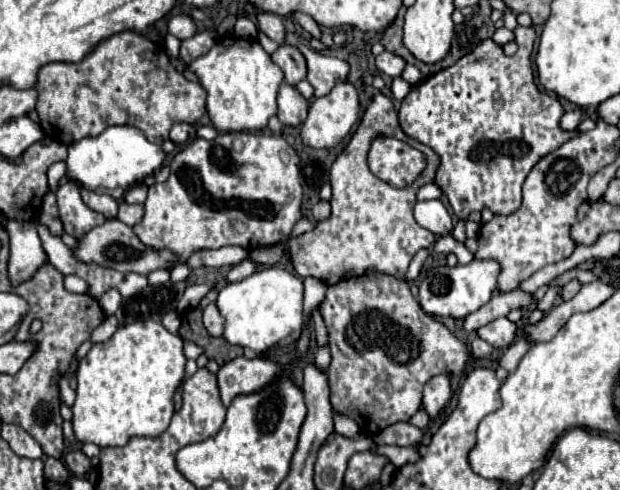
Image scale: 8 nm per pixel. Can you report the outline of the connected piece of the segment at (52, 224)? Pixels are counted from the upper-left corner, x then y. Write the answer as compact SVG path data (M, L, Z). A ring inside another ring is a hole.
M48 191L48 195L44 195L44 207L40 207L40 215L36 219L38 223L44 223L52 235L62 235L64 227L58 215L58 207L56 207L56 195L52 191Z

